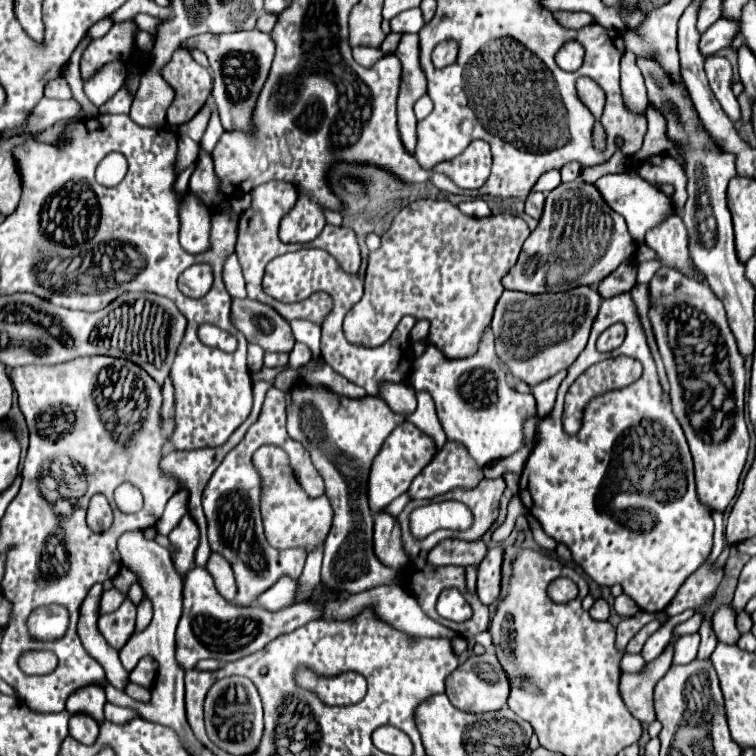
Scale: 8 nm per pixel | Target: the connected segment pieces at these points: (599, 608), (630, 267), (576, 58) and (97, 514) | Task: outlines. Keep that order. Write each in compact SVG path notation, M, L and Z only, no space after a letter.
M598 598L598 600L594 602L594 606L590 608L590 616L592 616L594 620L608 620L608 616L610 616L610 606L608 606L608 602L606 602L604 598Z
M632 262L620 264L616 268L616 272L612 272L610 276L606 276L600 284L598 284L598 294L602 298L612 298L616 294L622 292L630 292L630 288L636 284L636 266Z
M566 42L560 52L556 54L556 64L562 68L562 70L568 70L568 72L574 72L582 66L582 58L584 58L584 48L578 44L578 42Z
M102 494L94 495L87 508L86 521L93 532L108 529L113 522L113 511Z

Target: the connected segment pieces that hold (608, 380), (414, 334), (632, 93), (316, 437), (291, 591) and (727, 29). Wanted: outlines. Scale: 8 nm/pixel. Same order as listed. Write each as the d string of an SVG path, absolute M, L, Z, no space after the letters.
M616 356L616 358L608 358L600 364L594 364L592 368L588 368L584 374L580 374L576 378L576 382L570 386L568 394L566 394L566 404L564 404L564 430L568 434L576 434L582 426L582 414L584 408L588 404L588 400L610 392L610 390L620 390L632 382L636 382L642 376L642 364L634 358L626 358L626 356Z
M418 320L418 322L416 322L416 326L414 326L414 328L412 328L412 332L410 332L412 342L426 338L426 336L428 336L428 328L430 328L428 320Z
M632 52L622 56L622 96L624 106L634 114L646 114L648 96L644 88L644 78L640 76L640 68L636 68L636 58Z
M324 386L306 388L304 392L302 390L288 390L286 400L288 400L288 434L292 440L298 440L308 450L314 468L324 478L326 496L328 496L332 510L334 510L332 528L330 528L330 534L324 542L324 564L322 564L324 588L328 588L328 592L332 592L332 594L336 594L336 592L358 594L358 592L364 592L364 590L370 590L370 588L382 586L382 584L392 584L392 582L402 584L400 572L380 564L380 560L374 556L374 550L372 550L374 518L372 518L372 512L368 508L368 496L366 496L368 486L366 484L368 484L370 464L372 464L374 456L378 454L380 446L390 436L390 432L396 426L400 426L406 418L392 412L382 398L364 396L364 398L354 400L354 398L346 398L346 396L336 396L334 392L330 392Z
M288 576L280 578L270 590L266 590L260 598L258 598L258 606L266 606L268 610L280 610L284 604L292 604L296 594L296 582Z
M720 18L716 20L702 36L700 36L700 54L706 58L710 54L716 54L718 50L730 46L732 38L736 36L738 26L728 20L728 18Z

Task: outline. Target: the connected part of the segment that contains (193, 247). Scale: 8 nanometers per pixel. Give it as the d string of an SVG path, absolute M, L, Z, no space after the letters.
M187 194L180 207L180 244L186 252L204 252L210 236L210 208L197 196Z

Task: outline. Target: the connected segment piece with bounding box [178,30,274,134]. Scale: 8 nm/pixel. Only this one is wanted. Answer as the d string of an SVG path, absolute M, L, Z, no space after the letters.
M260 30L232 32L232 34L200 34L200 36L192 36L180 42L178 48L182 50L198 48L208 56L210 68L214 72L212 98L216 102L216 108L218 108L218 114L226 132L240 130L244 134L254 134L252 112L256 106L256 96L260 94L264 80L268 78L270 64L274 58L272 38Z

